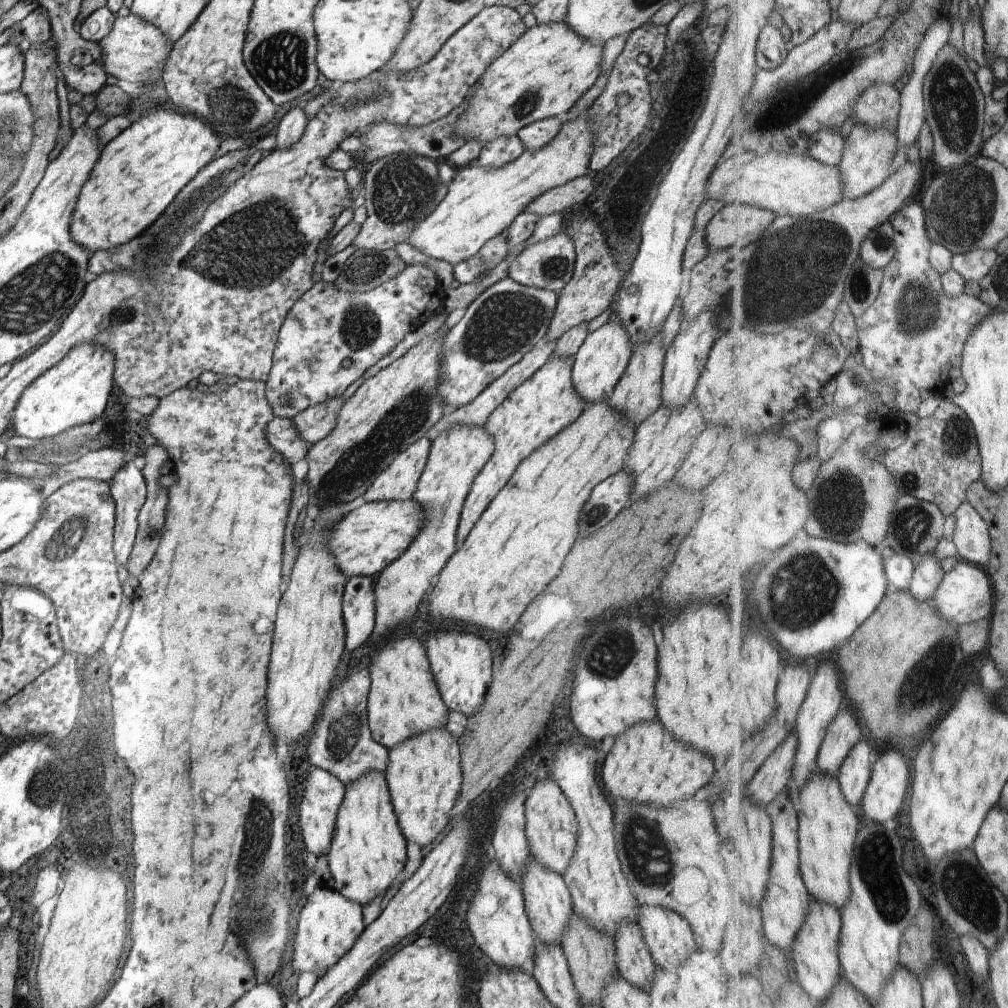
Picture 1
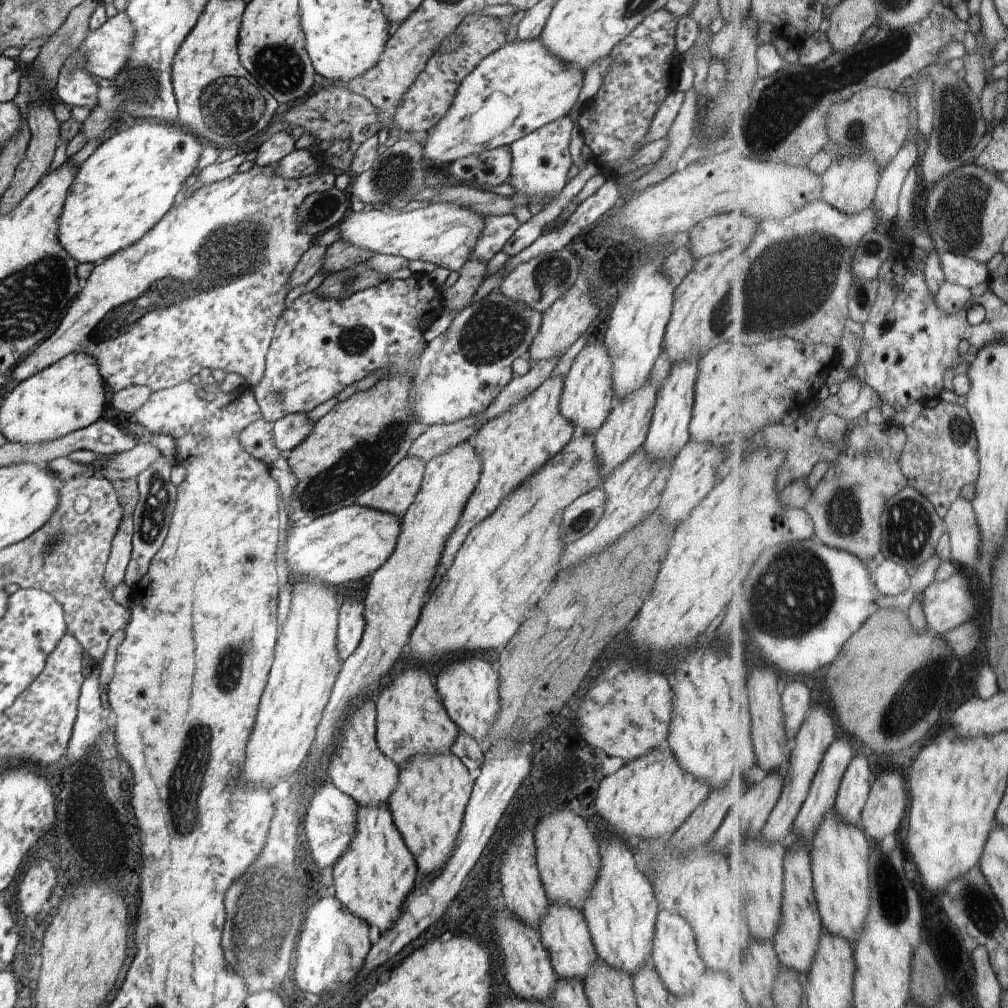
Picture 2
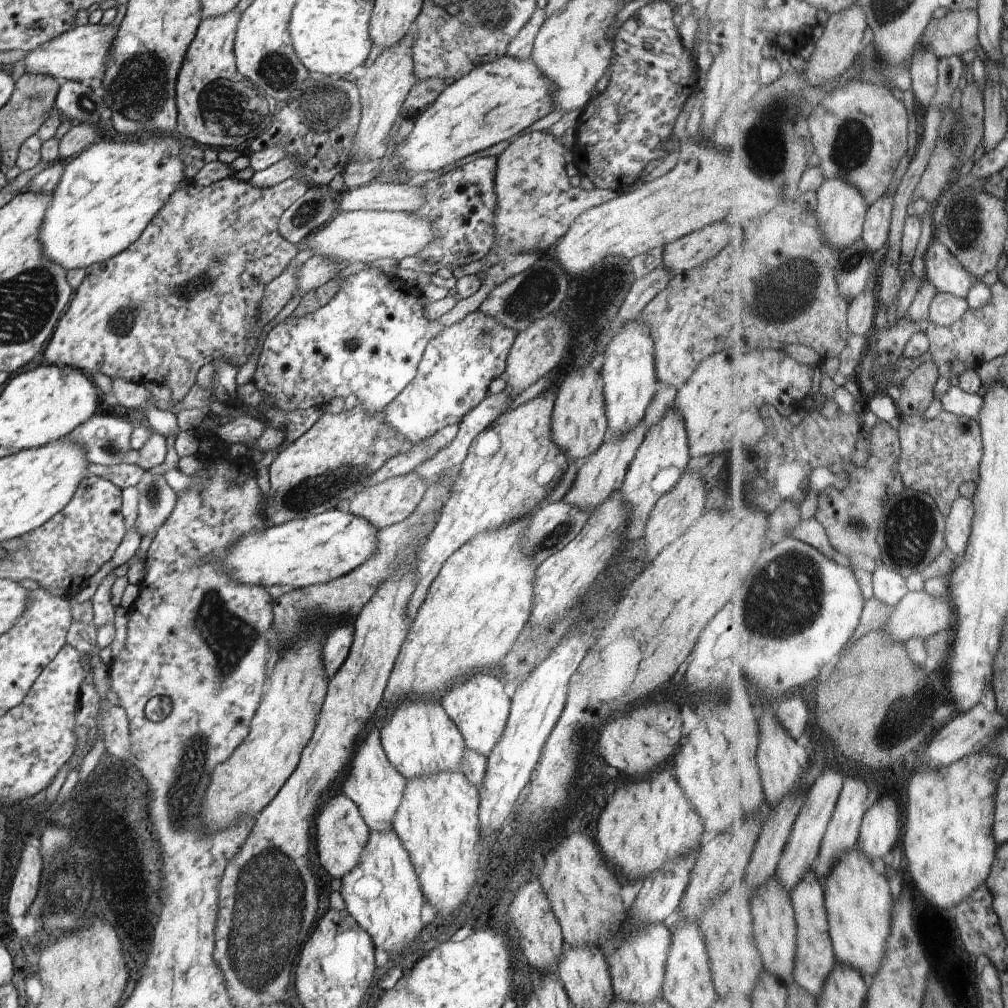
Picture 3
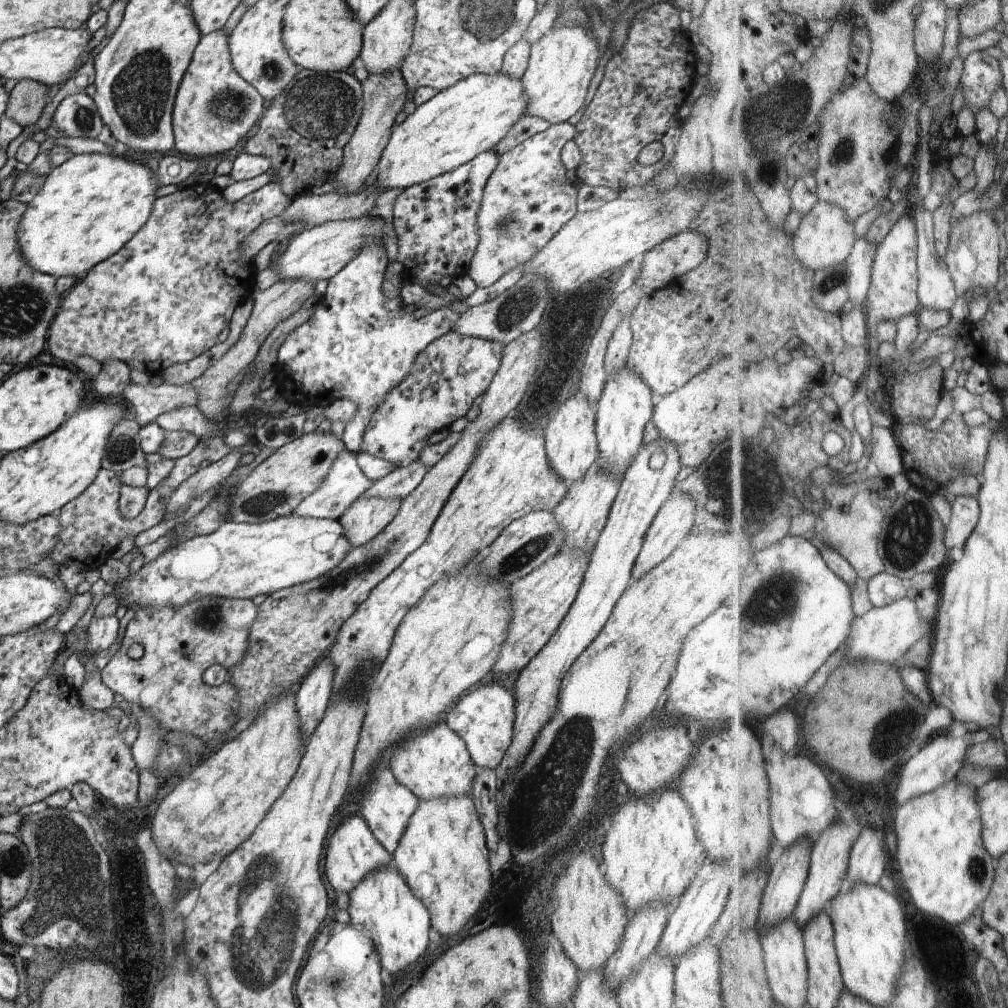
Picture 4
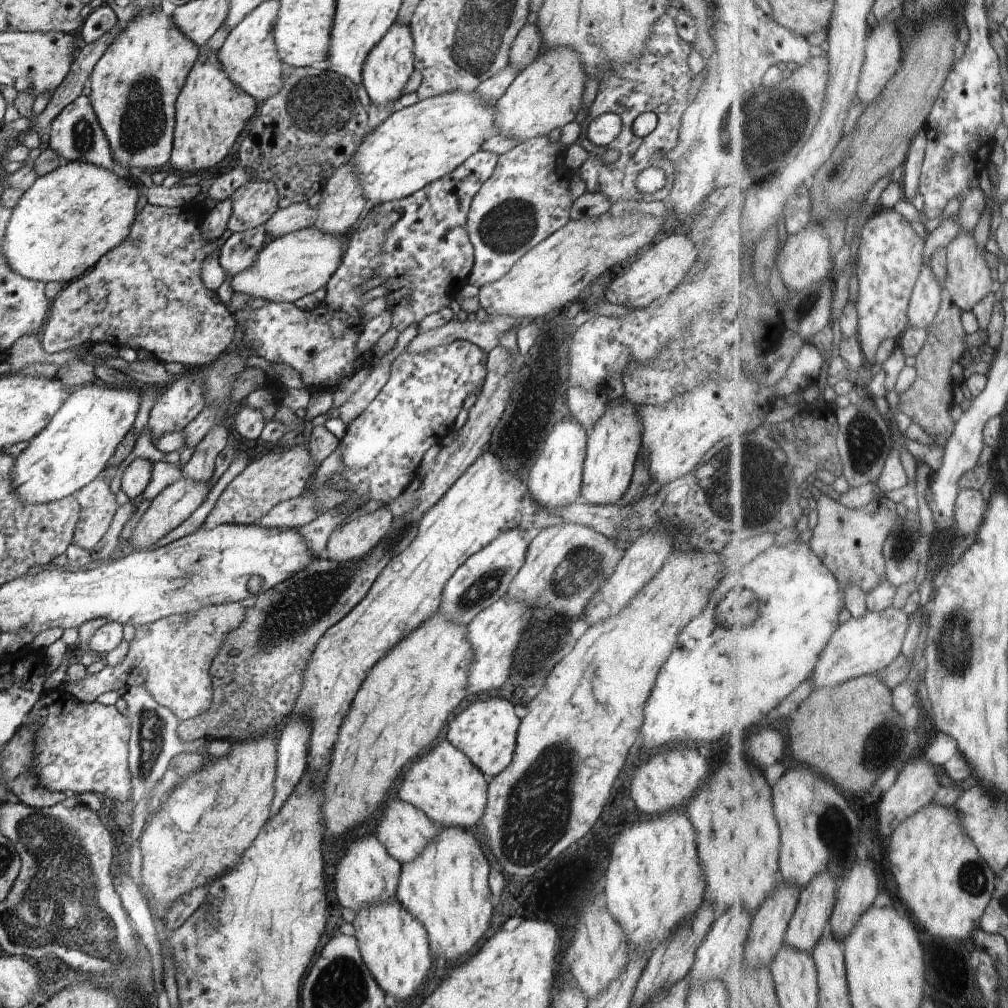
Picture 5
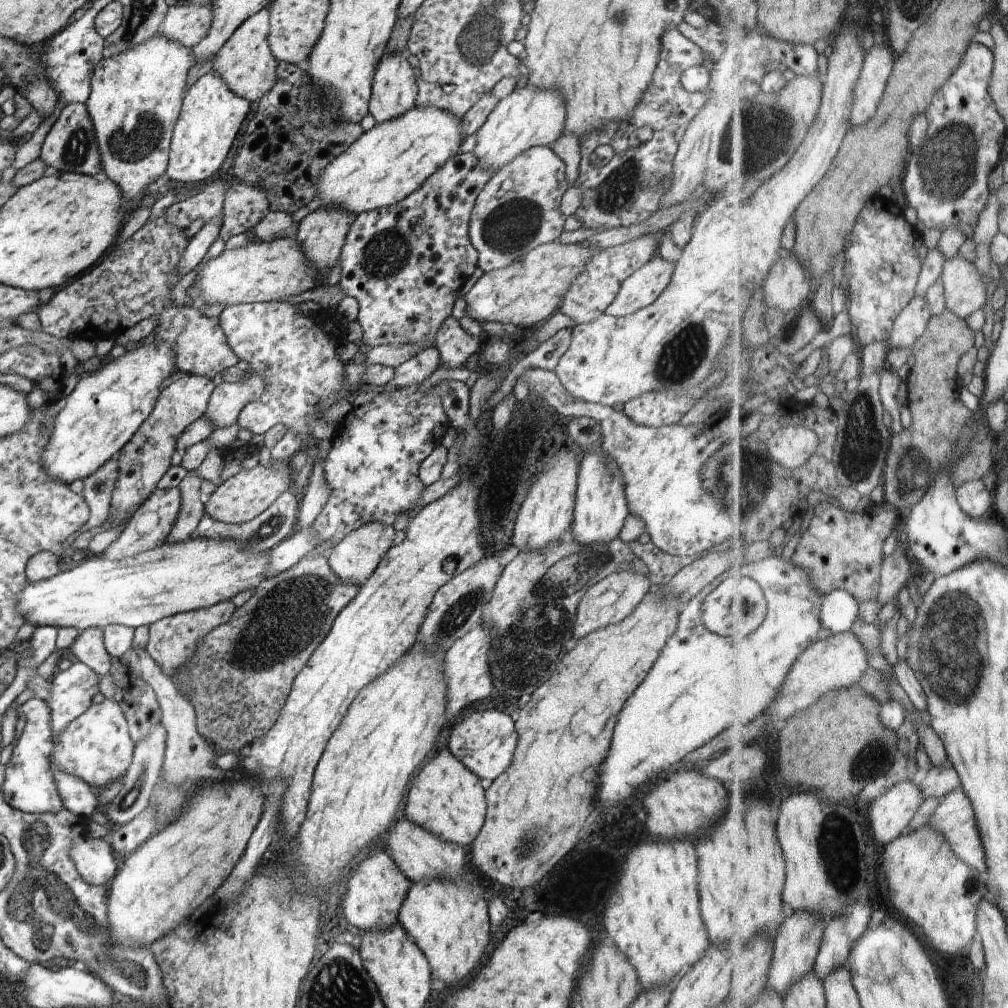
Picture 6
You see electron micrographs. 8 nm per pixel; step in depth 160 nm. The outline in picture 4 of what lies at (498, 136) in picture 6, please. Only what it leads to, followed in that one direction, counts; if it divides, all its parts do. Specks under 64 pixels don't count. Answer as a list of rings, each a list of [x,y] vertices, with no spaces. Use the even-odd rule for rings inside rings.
[[[558,23],[550,29],[548,34],[539,38],[531,45],[531,55],[525,73],[522,76],[524,90],[527,96],[527,114],[538,116],[548,120],[552,125],[557,125],[567,121],[571,116],[575,116],[580,108],[584,106],[586,94],[590,80],[594,76],[598,60],[603,55],[598,49],[598,43],[592,35],[592,28],[587,26],[572,27],[568,24]]]

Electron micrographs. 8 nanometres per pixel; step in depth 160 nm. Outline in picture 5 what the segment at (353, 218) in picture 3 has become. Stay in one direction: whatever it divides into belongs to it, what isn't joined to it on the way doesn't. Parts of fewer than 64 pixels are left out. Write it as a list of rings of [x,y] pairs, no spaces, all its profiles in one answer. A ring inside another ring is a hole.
[[[314,226],[300,229],[268,242],[248,270],[228,279],[234,293],[249,294],[251,300],[265,298],[270,303],[294,303],[326,286],[342,264],[344,242],[347,242],[346,236],[331,235]]]

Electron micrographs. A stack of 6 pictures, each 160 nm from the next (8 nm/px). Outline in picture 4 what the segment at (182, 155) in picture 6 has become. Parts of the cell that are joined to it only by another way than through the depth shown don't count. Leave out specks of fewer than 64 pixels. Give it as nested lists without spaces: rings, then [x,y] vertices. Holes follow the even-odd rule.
[[[223,28],[203,34],[193,52],[190,66],[179,84],[173,106],[175,150],[200,158],[222,154],[238,146],[240,136],[258,122],[268,102],[235,70],[229,53],[229,34]]]

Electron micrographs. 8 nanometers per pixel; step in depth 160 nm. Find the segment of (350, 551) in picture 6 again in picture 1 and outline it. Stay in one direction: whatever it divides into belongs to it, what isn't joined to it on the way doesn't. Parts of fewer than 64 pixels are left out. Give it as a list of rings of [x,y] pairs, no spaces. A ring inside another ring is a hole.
[[[424,436],[400,452],[374,479],[360,502],[412,499],[430,449],[431,440]]]

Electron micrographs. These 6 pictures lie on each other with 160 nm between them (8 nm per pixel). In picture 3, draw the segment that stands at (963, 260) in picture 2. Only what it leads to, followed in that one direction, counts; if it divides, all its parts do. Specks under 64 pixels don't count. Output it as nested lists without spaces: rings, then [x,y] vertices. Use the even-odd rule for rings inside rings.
[[[933,240],[926,256],[927,276],[934,281],[941,292],[948,291],[961,297],[968,297],[972,289],[980,284],[976,276],[962,259],[940,240]]]

